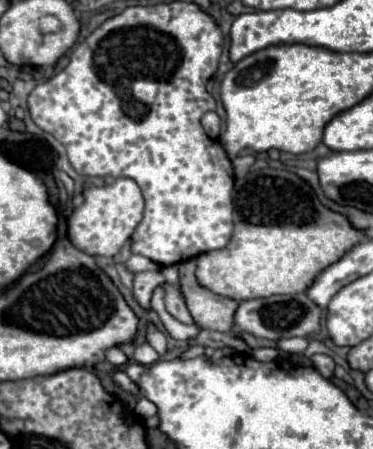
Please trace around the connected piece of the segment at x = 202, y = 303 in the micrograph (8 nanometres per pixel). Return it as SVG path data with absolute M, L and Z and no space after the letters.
M196 259L180 263L178 271L180 271L180 291L186 299L186 307L192 315L194 323L200 329L228 333L234 327L234 311L236 311L238 303L232 299L224 299L198 285L198 281L194 277Z

